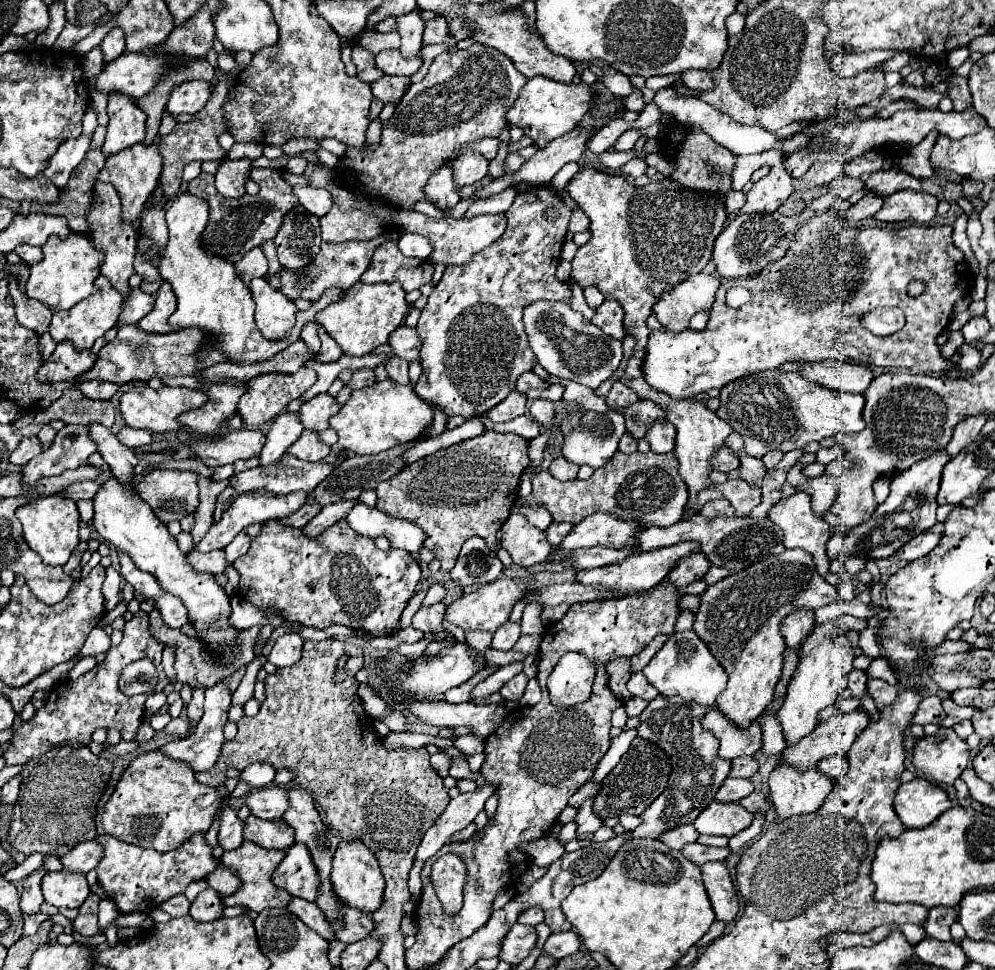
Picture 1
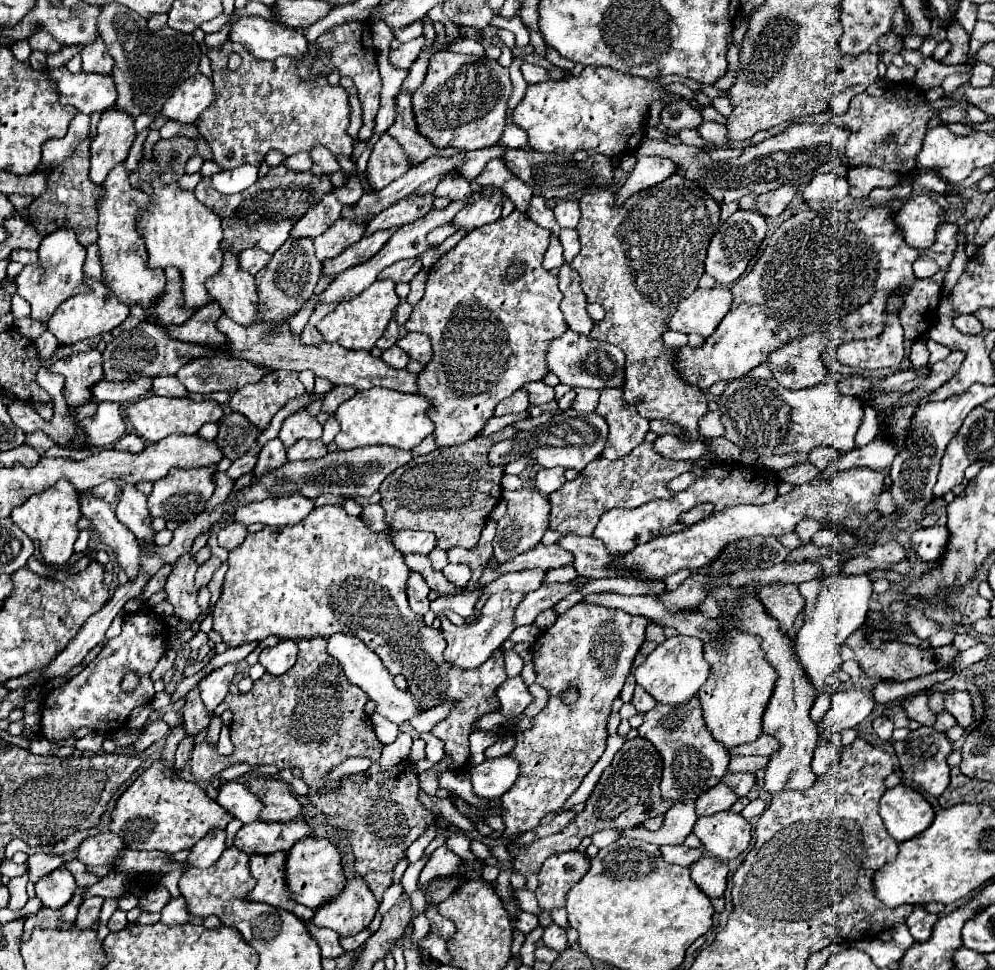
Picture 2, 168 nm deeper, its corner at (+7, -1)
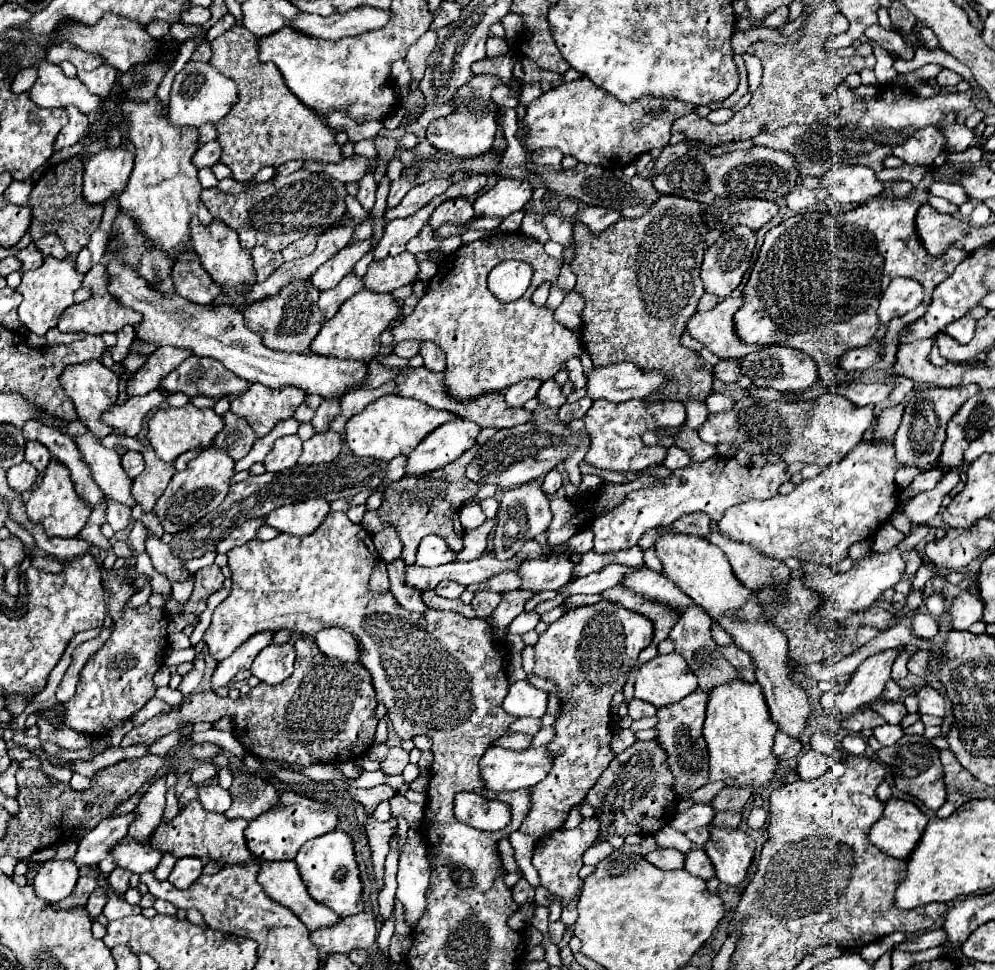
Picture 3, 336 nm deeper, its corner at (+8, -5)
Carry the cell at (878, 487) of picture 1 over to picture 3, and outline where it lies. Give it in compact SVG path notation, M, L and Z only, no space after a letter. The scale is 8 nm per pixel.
M964 461L961 469L946 474L946 476L936 484L936 488L932 488L932 490L928 490L928 492L920 492L918 496L912 498L912 502L910 502L906 508L900 506L896 512L904 512L904 514L908 516L908 520L912 522L912 526L926 524L930 518L934 518L934 516L940 512L942 498L960 482L960 474L966 472L969 465L970 463Z

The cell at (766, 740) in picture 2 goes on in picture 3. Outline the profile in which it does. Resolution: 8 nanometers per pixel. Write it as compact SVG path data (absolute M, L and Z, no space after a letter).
M778 732L776 734L776 744L774 744L774 756L780 760L780 762L786 762L786 760L792 760L796 756L800 756L802 752L802 742L788 736L786 732Z

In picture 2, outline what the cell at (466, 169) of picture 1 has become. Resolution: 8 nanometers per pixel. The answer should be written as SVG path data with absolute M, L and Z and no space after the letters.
M447 172L439 186L433 192L435 196L445 196L449 200L467 200L471 196L471 188L469 188L469 180L459 174L459 172Z

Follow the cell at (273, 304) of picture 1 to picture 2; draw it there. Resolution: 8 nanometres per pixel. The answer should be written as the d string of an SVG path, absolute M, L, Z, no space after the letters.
M225 252L221 274L207 280L207 290L233 322L241 326L261 322L257 314L257 282L249 272L239 270L235 254Z

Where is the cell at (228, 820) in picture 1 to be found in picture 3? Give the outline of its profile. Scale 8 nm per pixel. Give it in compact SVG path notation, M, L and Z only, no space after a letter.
M180 858L176 862L176 866L174 866L174 870L170 872L168 880L176 888L184 890L184 888L192 886L198 880L200 874L202 874L202 862L200 862L200 858Z

